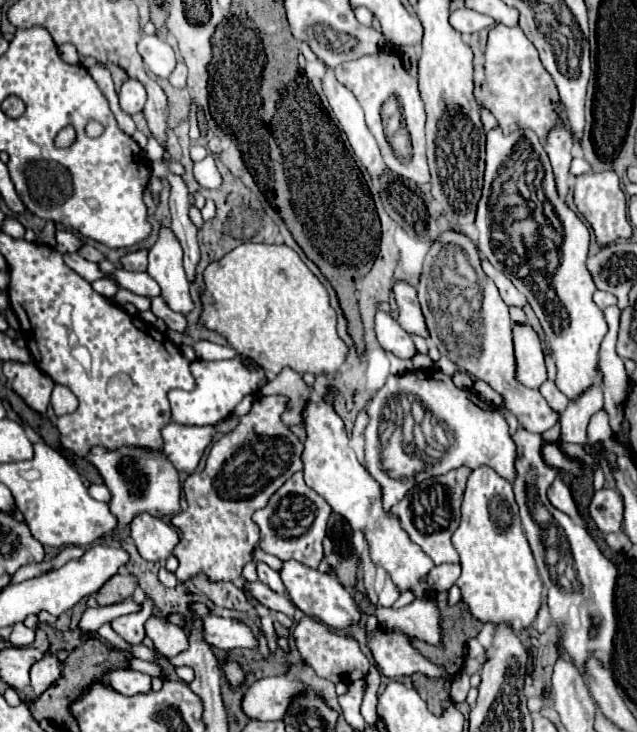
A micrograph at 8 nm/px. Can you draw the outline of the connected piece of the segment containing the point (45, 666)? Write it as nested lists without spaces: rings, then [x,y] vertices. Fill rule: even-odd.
[[[46,654],[42,660],[38,660],[30,670],[34,694],[40,696],[42,692],[46,692],[46,688],[50,688],[50,684],[54,684],[54,680],[58,680],[60,674],[62,674],[62,668],[58,666],[56,656]]]

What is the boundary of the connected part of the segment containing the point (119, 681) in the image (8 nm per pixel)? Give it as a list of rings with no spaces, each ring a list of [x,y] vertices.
[[[120,668],[120,670],[110,672],[108,684],[124,696],[134,696],[138,692],[150,692],[152,690],[152,678],[148,674],[134,672],[130,668],[126,668],[126,670]]]

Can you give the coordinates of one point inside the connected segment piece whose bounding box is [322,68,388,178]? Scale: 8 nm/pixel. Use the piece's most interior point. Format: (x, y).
(348, 111)

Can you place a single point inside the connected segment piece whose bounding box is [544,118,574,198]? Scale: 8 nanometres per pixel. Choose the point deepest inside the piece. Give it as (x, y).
(558, 146)

